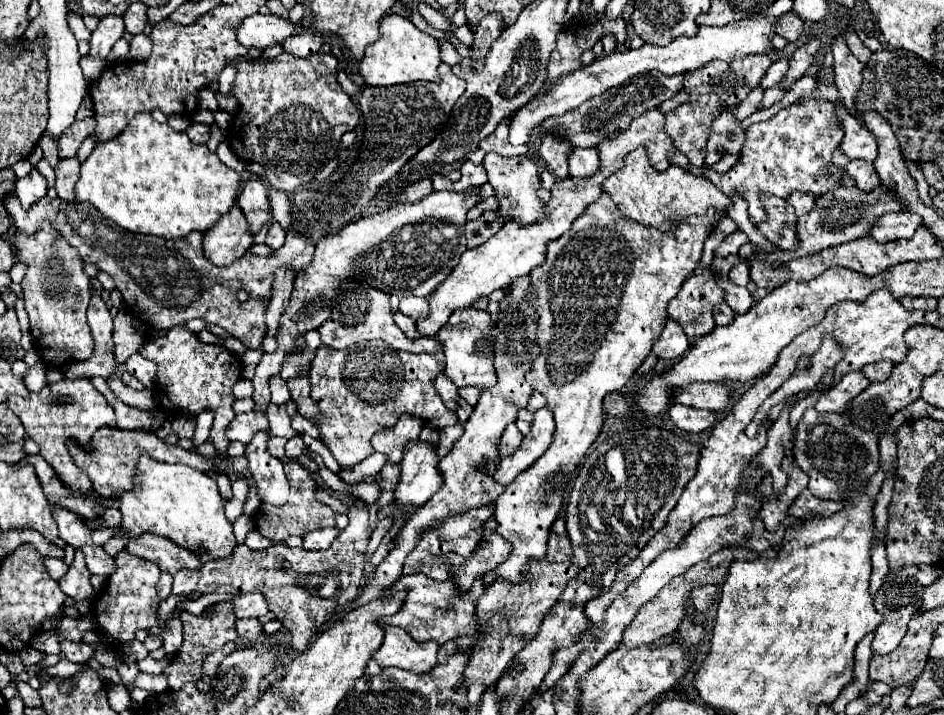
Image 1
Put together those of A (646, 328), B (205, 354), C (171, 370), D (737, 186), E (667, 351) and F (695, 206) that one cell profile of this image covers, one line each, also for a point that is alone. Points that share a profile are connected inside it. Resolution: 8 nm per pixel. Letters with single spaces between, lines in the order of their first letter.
A
B C
D
E
F

